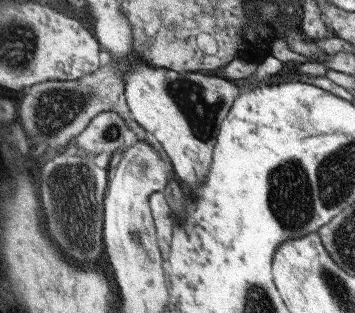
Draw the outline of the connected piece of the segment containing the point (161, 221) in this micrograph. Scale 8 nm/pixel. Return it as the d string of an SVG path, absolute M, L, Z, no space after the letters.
M164 191L154 192L148 198L152 217L154 218L154 227L156 227L158 244L164 248L164 258L168 260L170 256L170 242L172 242L172 228L174 228L175 216L172 216L172 208L166 202L166 193Z

